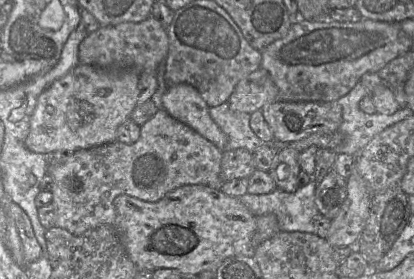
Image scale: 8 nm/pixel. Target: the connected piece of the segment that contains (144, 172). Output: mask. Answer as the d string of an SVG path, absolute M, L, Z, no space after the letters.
M165 109L141 126L139 139L133 144L114 141L90 149L74 151L72 156L61 165L49 165L47 174L51 176L52 203L56 209L56 224L74 236L102 225L114 225L116 209L114 199L122 194L146 202L157 202L170 191L185 185L205 185L220 189L221 159L223 151L201 136L188 125L173 118Z

